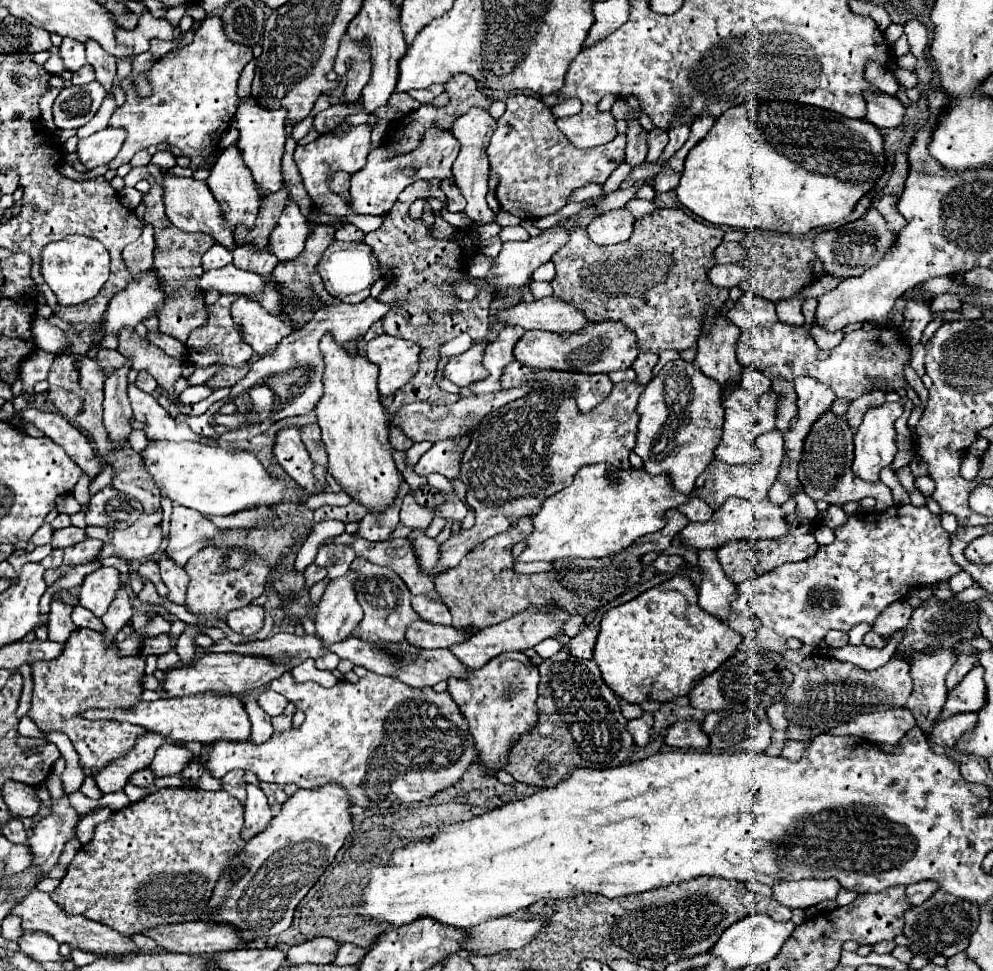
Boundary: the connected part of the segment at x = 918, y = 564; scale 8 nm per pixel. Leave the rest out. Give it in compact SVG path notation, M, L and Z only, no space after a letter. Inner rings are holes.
M913 504L891 506L891 508L885 510L885 512L859 512L859 514L849 516L843 526L835 528L835 540L833 540L831 544L827 544L827 546L819 546L819 550L817 550L817 554L815 554L813 558L807 558L807 560L795 562L795 564L781 564L781 566L777 566L775 570L771 570L771 572L767 572L767 574L763 574L763 576L757 576L757 578L753 578L753 580L743 582L741 586L737 586L737 588L739 588L739 598L733 602L733 610L739 612L739 614L743 614L743 616L755 616L755 618L759 618L763 626L775 630L775 632L777 632L779 636L783 636L783 638L797 638L797 640L801 640L805 646L817 646L817 644L825 638L825 634L827 634L829 630L849 632L849 630L851 630L855 624L859 624L859 622L869 622L869 624L873 624L875 618L877 618L889 604L893 604L895 600L905 598L905 596L909 594L909 590L913 590L913 588L917 588L917 586L921 586L921 584L937 584L937 582L949 580L951 576L955 576L955 574L959 574L959 572L961 572L961 568L953 562L953 558L951 558L951 554L949 554L949 534L943 530L939 516L931 514L927 506L921 506L921 508L915 508Z

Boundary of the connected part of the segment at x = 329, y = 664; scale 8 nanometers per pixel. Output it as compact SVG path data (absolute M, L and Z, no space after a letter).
M327 652L327 654L323 654L321 658L315 660L315 666L317 666L319 670L335 670L337 664L339 664L339 658L337 658L337 654L333 654L333 652Z

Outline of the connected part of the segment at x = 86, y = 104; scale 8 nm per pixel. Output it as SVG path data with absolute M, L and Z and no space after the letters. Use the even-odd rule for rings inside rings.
M99 82L83 86L69 86L59 92L53 104L53 122L57 128L81 128L87 124L105 98L105 90Z

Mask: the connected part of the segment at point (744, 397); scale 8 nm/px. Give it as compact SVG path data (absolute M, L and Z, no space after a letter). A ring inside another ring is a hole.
M737 386L729 398L723 400L725 408L725 422L723 422L723 438L715 450L715 458L725 464L743 464L757 458L755 440L763 432L775 430L775 410L777 410L777 396L767 392L763 396L751 396L745 388Z

